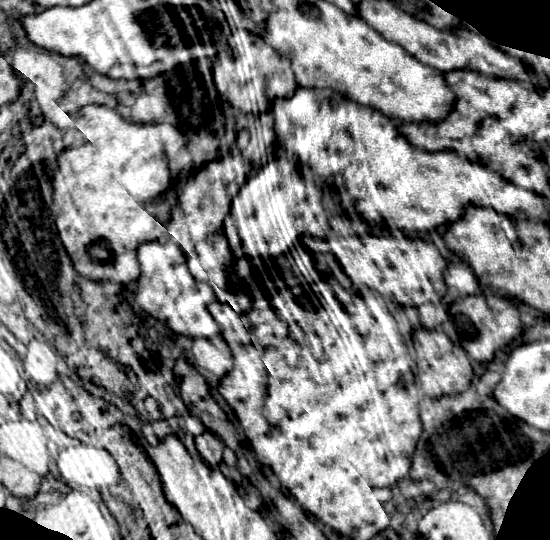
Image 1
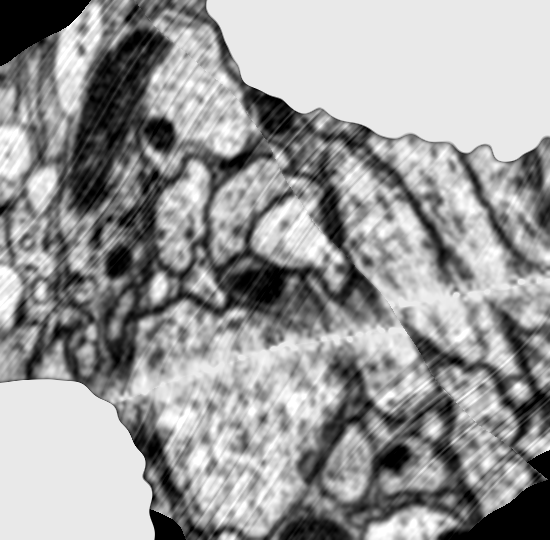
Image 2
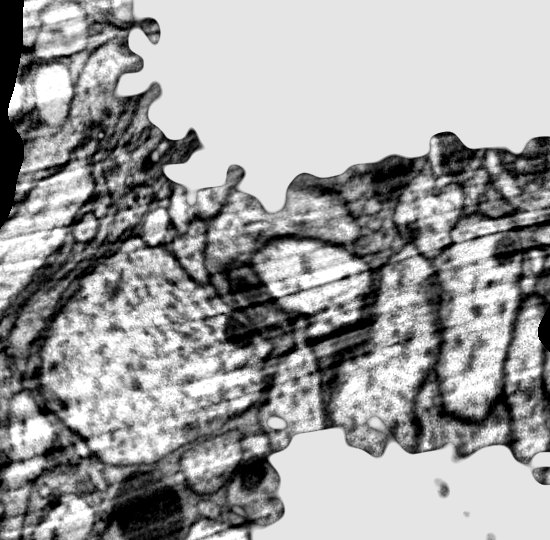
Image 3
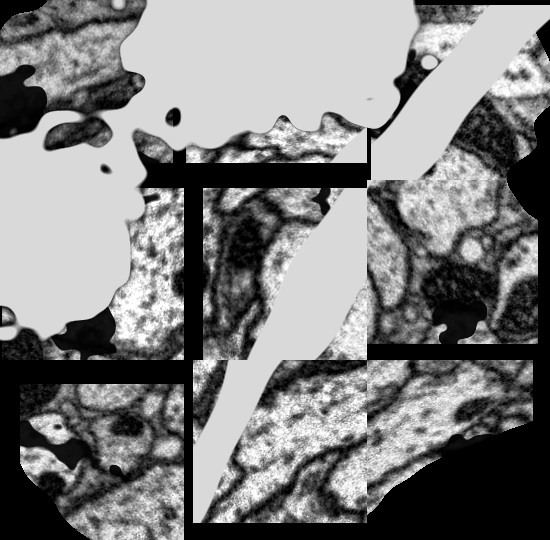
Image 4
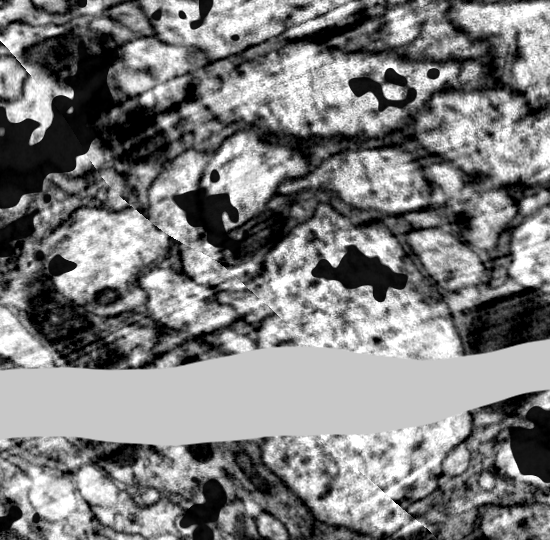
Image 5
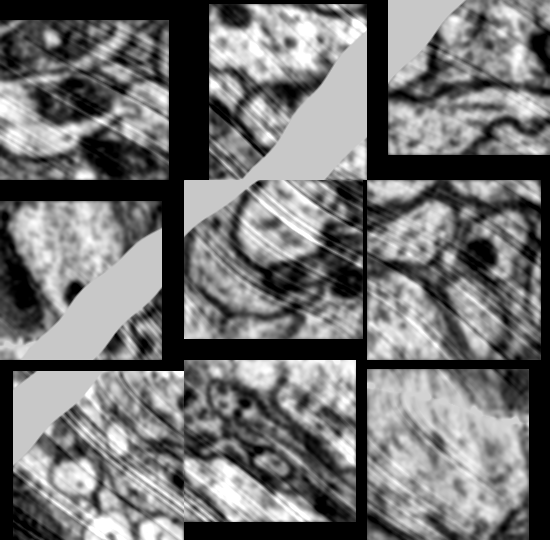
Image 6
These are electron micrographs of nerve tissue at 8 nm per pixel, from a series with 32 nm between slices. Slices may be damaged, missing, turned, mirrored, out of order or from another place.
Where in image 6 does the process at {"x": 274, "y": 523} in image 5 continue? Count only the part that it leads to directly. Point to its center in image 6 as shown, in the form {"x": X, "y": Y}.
{"x": 270, "y": 462}

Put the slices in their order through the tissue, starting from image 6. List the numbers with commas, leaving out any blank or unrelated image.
6, 3, 1, 4, 2, 5

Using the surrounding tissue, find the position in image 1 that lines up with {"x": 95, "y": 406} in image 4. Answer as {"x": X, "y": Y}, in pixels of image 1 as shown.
{"x": 464, "y": 365}

